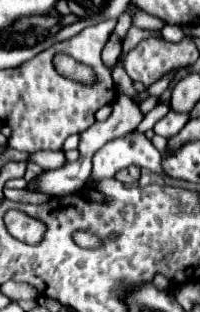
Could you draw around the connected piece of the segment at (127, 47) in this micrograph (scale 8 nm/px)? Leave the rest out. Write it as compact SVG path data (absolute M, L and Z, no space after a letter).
M131 26L128 30L126 37L123 40L121 55L128 53L130 50L134 49L143 39L150 36L162 36L160 31L155 30L143 30L135 26Z

